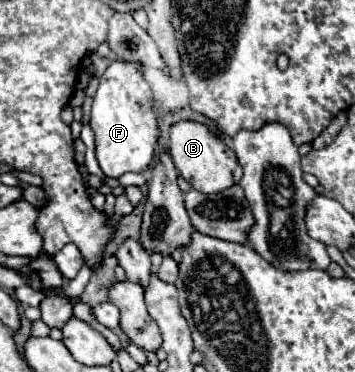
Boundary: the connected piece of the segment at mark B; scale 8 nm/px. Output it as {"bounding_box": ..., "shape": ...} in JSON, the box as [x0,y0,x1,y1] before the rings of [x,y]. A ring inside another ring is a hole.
{"bounding_box":[168,121,236,193],"shape":[[[178,121],[170,125],[170,141],[168,149],[178,173],[202,193],[220,193],[234,185],[232,171],[236,167],[236,159],[226,141],[214,133],[208,125],[196,121]]]}

